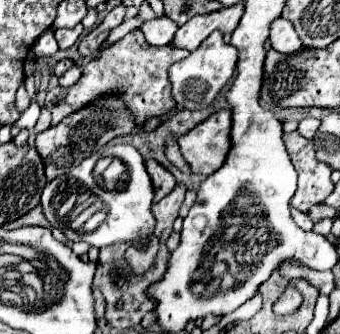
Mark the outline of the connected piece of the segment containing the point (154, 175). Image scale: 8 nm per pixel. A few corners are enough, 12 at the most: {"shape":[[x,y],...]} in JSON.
{"shape":[[153,159],[145,161],[153,203],[173,191],[175,177]]}

